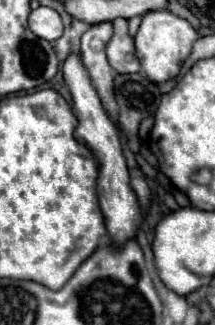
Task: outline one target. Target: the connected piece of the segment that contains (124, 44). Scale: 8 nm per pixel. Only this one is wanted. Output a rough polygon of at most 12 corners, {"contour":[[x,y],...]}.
{"contour":[[112,20],[106,46],[110,66],[120,74],[140,72],[128,20]]}

